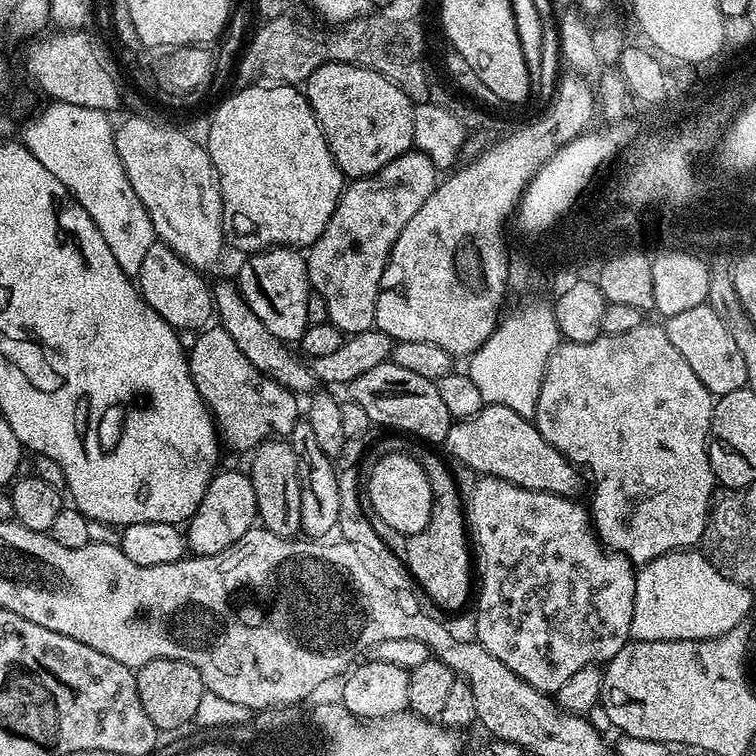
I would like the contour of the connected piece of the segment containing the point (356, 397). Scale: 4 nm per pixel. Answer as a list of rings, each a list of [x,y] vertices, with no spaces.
[[[385,362],[359,374],[358,378],[354,378],[352,383],[347,385],[346,391],[349,392],[347,395],[350,400],[366,412],[373,425],[381,424],[382,427],[388,428],[384,430],[395,430],[397,433],[419,438],[432,446],[443,445],[448,439],[448,431],[454,421],[450,410],[446,410],[441,396],[438,395],[435,380],[421,378],[419,374],[413,374],[402,366]]]

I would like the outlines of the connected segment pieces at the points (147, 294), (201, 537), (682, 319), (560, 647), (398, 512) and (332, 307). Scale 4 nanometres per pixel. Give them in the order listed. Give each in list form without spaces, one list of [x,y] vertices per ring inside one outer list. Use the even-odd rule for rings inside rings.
[[[157,242],[150,246],[150,250],[146,253],[146,259],[142,262],[138,287],[145,302],[169,326],[177,330],[183,330],[183,328],[200,330],[214,316],[212,288],[204,280],[207,279],[196,269],[190,267],[185,260],[178,258],[178,254],[174,254],[174,250],[170,250],[165,244]]]
[[[217,471],[210,486],[206,486],[206,494],[186,524],[186,544],[195,555],[209,556],[226,550],[242,534],[246,534],[257,523],[256,499],[254,498],[254,482],[248,477],[247,471]]]
[[[706,302],[693,306],[690,310],[682,310],[682,314],[674,314],[663,321],[666,338],[678,349],[678,354],[686,358],[690,370],[698,374],[698,382],[706,386],[713,397],[719,398],[730,394],[730,390],[738,390],[747,385],[746,362],[742,362],[742,354],[730,338],[730,330],[726,330],[726,322],[718,318],[718,314]]]
[[[480,476],[477,479],[477,484],[473,486],[472,493],[467,493],[466,496],[466,523],[468,526],[468,534],[470,537],[471,547],[474,549],[474,568],[478,573],[478,591],[474,596],[474,604],[476,600],[476,633],[475,639],[480,643],[483,648],[490,650],[490,654],[494,654],[494,658],[498,658],[498,662],[502,662],[506,666],[510,666],[510,670],[514,670],[514,674],[518,674],[518,678],[522,678],[530,686],[534,686],[539,692],[546,692],[554,694],[568,681],[571,676],[578,670],[582,670],[582,666],[590,666],[591,664],[600,666],[605,662],[614,658],[614,654],[618,654],[618,650],[622,650],[622,646],[627,644],[632,631],[630,630],[630,622],[634,618],[634,594],[636,593],[636,574],[637,569],[634,567],[631,560],[627,556],[623,556],[621,552],[613,552],[604,547],[600,543],[600,537],[596,535],[596,529],[592,527],[590,519],[590,512],[587,507],[584,508],[575,499],[567,496],[559,496],[558,494],[550,494],[549,492],[539,492],[538,490],[528,490],[526,488],[519,488],[514,482],[506,482],[502,478],[494,478],[493,476]]]
[[[391,452],[379,457],[375,463],[368,476],[367,507],[381,525],[384,523],[390,531],[401,532],[405,538],[411,538],[430,522],[432,491],[426,470],[405,452]]]
[[[404,152],[398,158],[394,158],[394,162],[386,162],[386,166],[382,166],[382,170],[378,170],[373,176],[353,179],[341,194],[338,206],[334,206],[334,214],[330,214],[326,230],[322,230],[315,245],[307,249],[308,283],[311,291],[322,294],[326,301],[328,323],[344,333],[345,337],[376,328],[376,303],[380,283],[386,262],[394,250],[394,242],[398,242],[398,234],[406,230],[406,222],[410,222],[410,218],[418,214],[422,202],[426,202],[426,198],[434,194],[437,183],[438,170],[425,152]]]

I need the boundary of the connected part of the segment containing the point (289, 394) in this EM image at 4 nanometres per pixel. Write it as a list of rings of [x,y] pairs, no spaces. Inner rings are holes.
[[[208,326],[197,336],[200,337],[193,342],[192,348],[190,344],[190,351],[187,353],[188,369],[194,378],[194,386],[198,386],[198,394],[204,399],[204,405],[208,407],[212,419],[216,421],[219,439],[227,447],[229,444],[230,447],[248,454],[264,440],[291,437],[296,421],[302,416],[302,404],[300,406],[296,401],[299,400],[297,393],[290,391],[289,388],[283,388],[277,380],[262,374],[254,366],[254,362],[249,362],[246,354],[238,350],[234,338],[230,338],[230,334],[226,334],[224,328]]]

